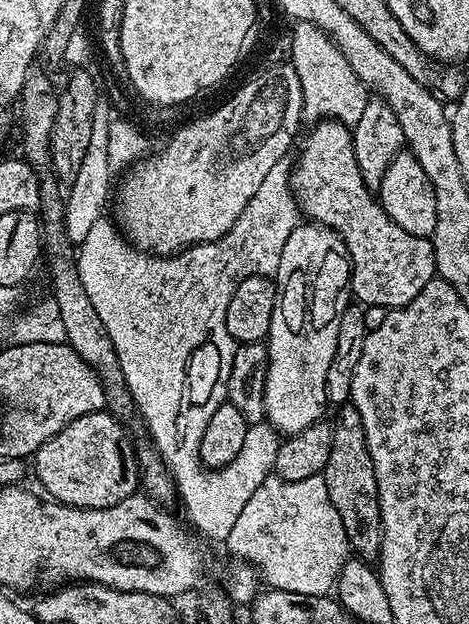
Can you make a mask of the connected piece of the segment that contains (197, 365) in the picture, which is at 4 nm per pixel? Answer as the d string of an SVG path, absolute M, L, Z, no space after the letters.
M282 162L271 166L267 178L263 178L259 190L255 190L255 198L247 202L235 226L231 226L231 230L227 230L227 234L218 240L192 244L190 248L171 256L154 256L134 248L121 235L112 219L102 218L91 226L87 238L83 238L83 242L75 248L79 282L83 282L83 290L87 298L91 298L91 306L95 306L95 314L99 314L99 322L103 322L115 346L115 354L125 375L125 386L133 395L136 411L139 416L141 412L153 435L152 443L169 467L179 504L181 500L190 522L207 539L217 542L227 539L243 506L250 501L251 494L272 473L275 454L281 449L282 437L268 423L262 422L250 426L239 454L235 454L227 466L207 468L201 463L199 454L199 442L203 438L203 430L207 430L207 421L227 400L225 391L235 347L235 341L227 330L227 306L231 296L237 284L245 278L276 273L283 258L283 246L287 246L291 230L295 230L299 223L297 199L289 184L291 168L287 165Z

